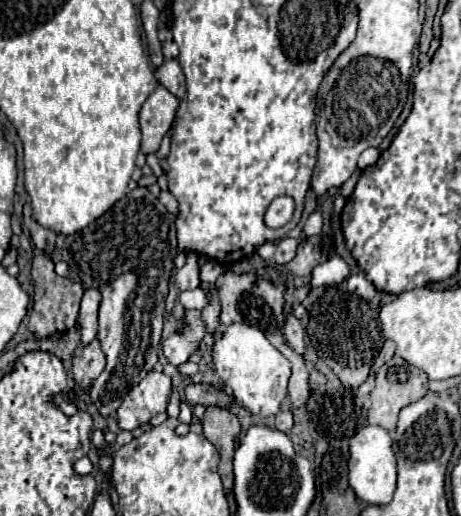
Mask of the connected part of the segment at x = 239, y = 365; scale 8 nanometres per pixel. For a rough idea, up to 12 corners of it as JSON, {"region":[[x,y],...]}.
{"region":[[228,325],[212,361],[242,407],[278,413],[290,363],[260,329]]}

